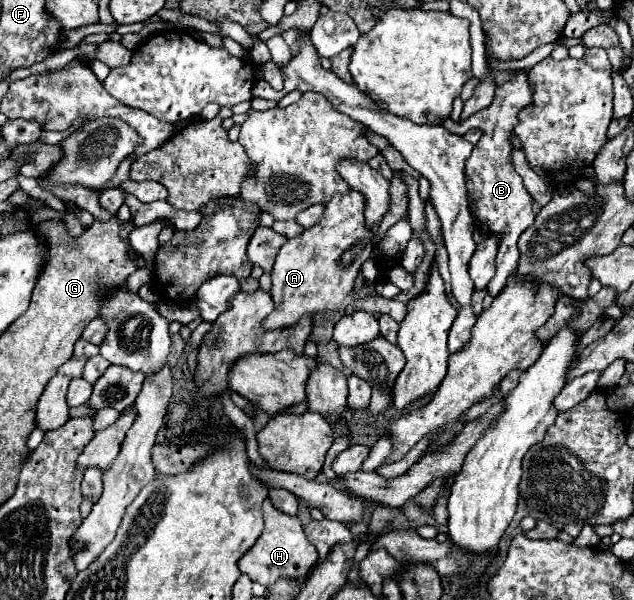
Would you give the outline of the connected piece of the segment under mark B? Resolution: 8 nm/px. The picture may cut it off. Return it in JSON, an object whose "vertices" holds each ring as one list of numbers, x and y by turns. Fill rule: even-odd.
{"vertices":[[519,72,515,78,511,78,509,82,505,82,503,86,499,86,495,90,495,98,493,98,491,106,473,114,469,120,456,123,449,117,441,124,449,132,457,135,464,135,473,128,483,130,483,138,475,144,471,156,467,158,465,178,467,178,469,198,473,200,473,204,471,204,473,218,479,224,487,226,489,234,499,236,499,252,495,258,497,274,487,286,487,292,491,296,497,296,505,288,509,276,515,272,517,258,519,258,517,238,535,220,535,208,533,208,535,202,533,202,531,194,527,192,527,188,523,186,523,180,511,166,511,148,513,146,509,142,509,134,513,132,513,126,517,124,517,112,529,104,531,104,531,88,527,84,527,74]]}

